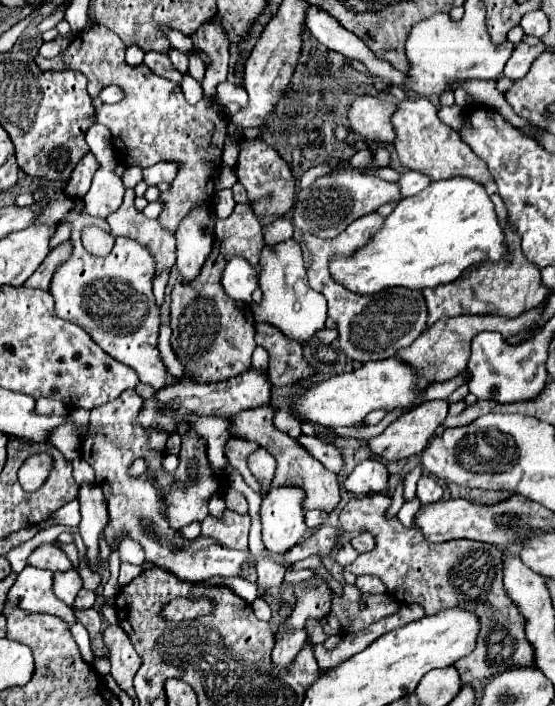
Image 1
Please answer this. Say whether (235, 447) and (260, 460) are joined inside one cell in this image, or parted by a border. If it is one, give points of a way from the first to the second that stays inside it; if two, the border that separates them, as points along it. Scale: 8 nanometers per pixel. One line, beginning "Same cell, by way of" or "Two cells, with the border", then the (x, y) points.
Two cells, with the border (260, 447), (256, 452), (252, 452), (247, 459), (250, 472), (252, 472), (254, 478), (262, 486), (260, 493)

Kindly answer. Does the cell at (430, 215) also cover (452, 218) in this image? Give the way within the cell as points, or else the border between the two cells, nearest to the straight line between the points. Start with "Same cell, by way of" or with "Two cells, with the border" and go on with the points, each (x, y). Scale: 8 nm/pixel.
Same cell, by way of (441, 213)

